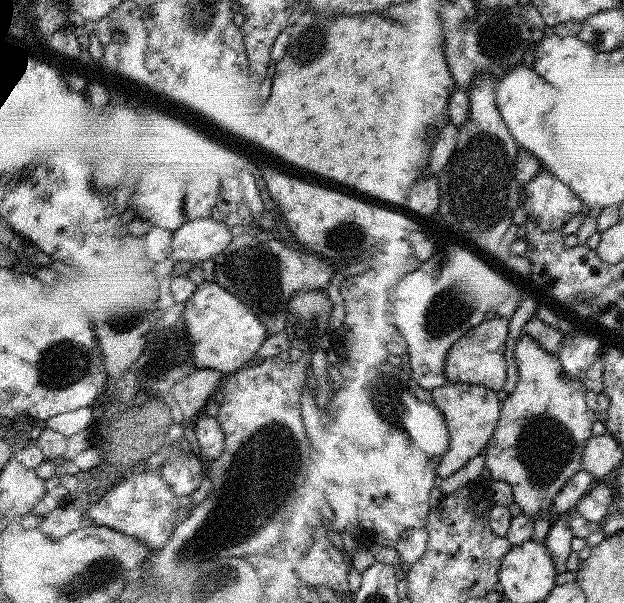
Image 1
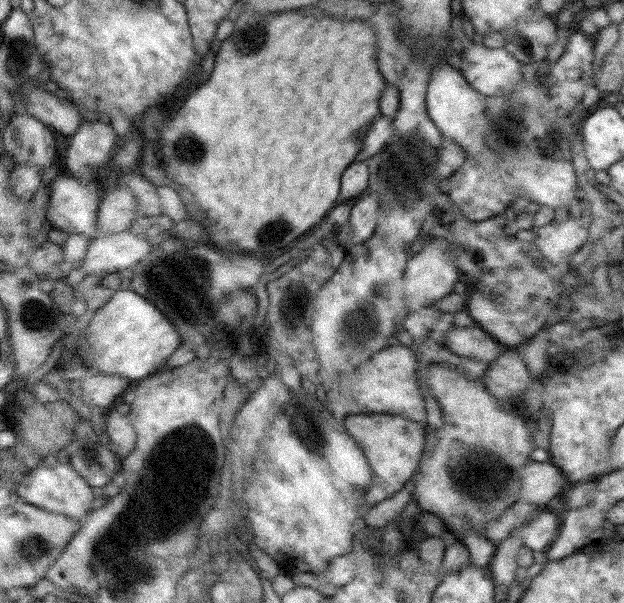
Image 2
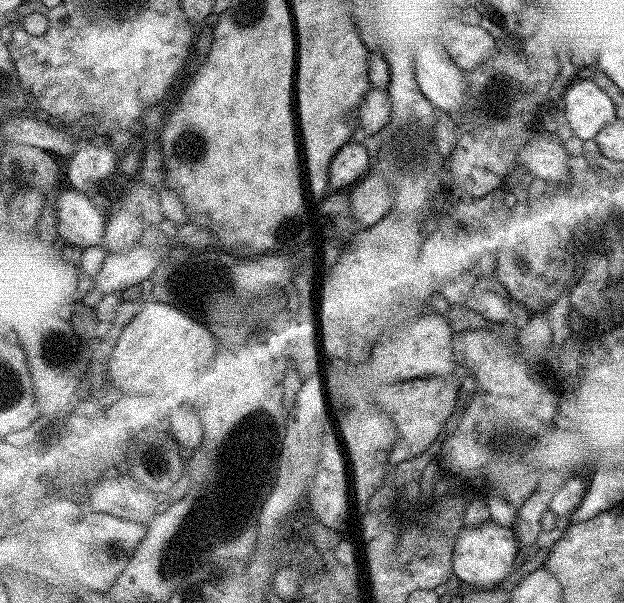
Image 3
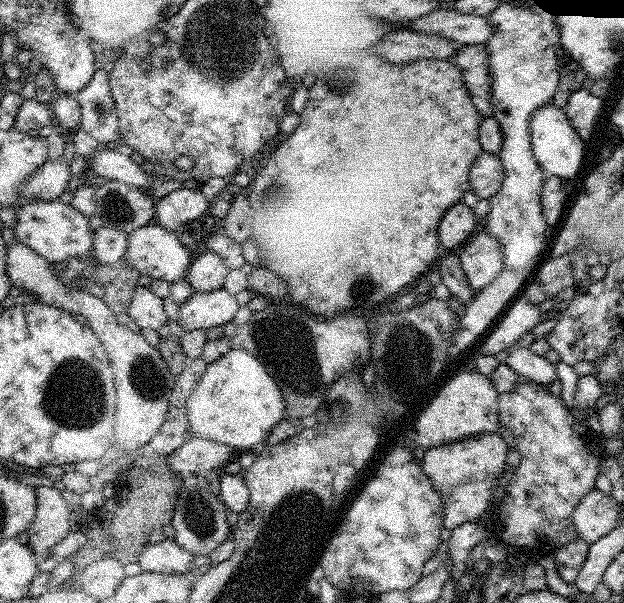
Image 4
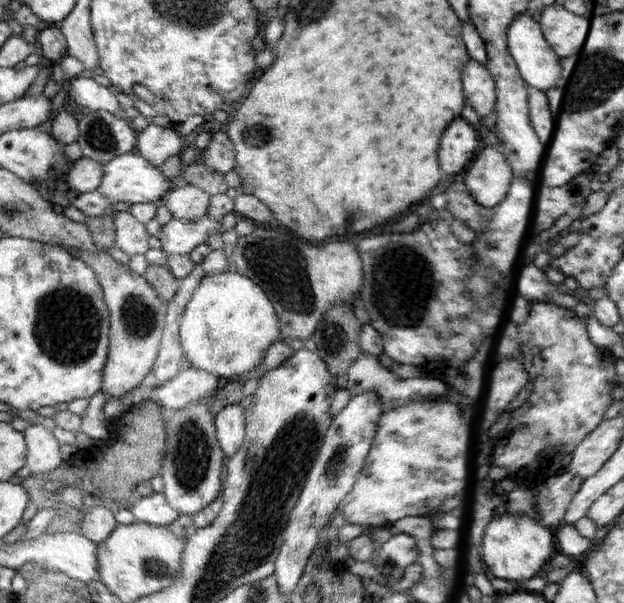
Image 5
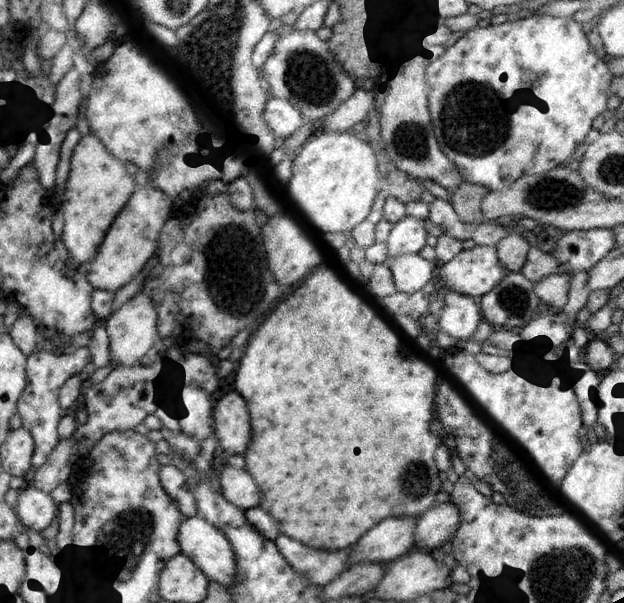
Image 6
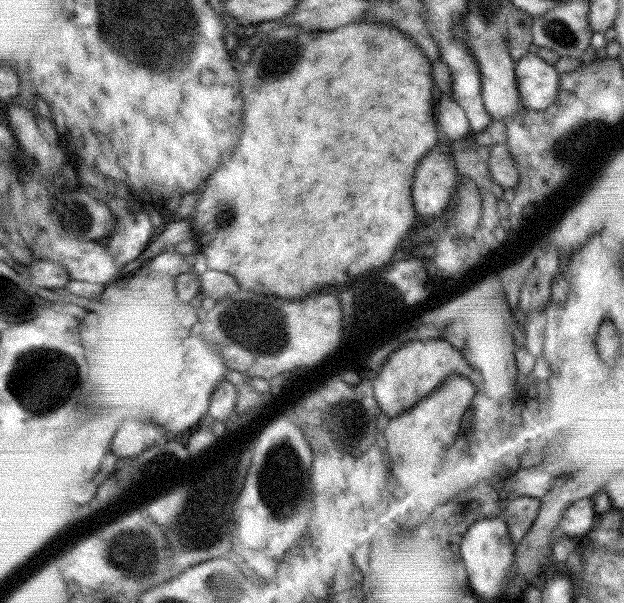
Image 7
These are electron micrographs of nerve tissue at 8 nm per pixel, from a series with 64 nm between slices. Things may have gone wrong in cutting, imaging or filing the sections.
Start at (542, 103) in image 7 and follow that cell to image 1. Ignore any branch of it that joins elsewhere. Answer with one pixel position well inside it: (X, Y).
(567, 62)

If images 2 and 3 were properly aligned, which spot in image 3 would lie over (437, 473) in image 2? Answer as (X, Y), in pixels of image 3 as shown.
(464, 435)

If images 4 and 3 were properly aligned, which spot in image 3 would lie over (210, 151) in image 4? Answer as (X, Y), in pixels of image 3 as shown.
(115, 106)

